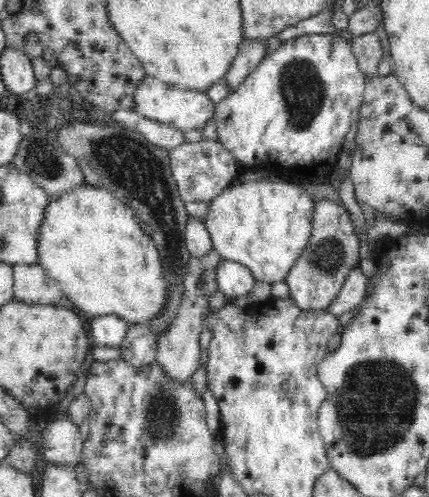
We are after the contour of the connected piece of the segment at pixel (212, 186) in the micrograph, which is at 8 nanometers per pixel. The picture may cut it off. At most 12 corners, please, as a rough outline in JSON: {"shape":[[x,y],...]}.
{"shape":[[219,139],[170,150],[184,203],[210,202],[242,169]]}

